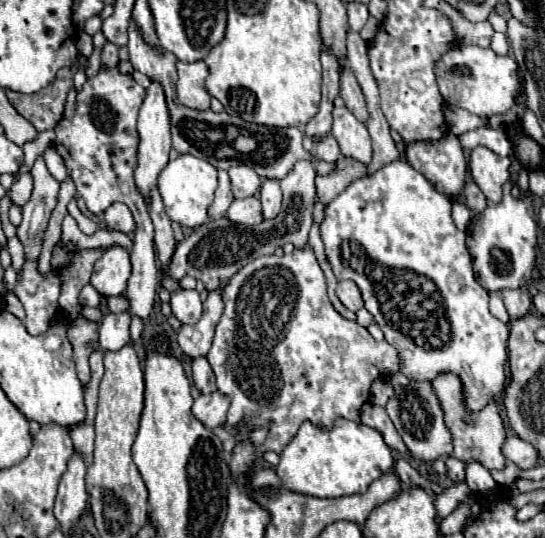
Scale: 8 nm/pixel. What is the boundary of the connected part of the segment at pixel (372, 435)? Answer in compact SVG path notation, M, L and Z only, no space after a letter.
M339 419L335 429L319 431L311 423L303 423L299 433L281 453L277 475L287 489L313 497L341 497L365 493L373 481L393 469L393 455L377 429Z

